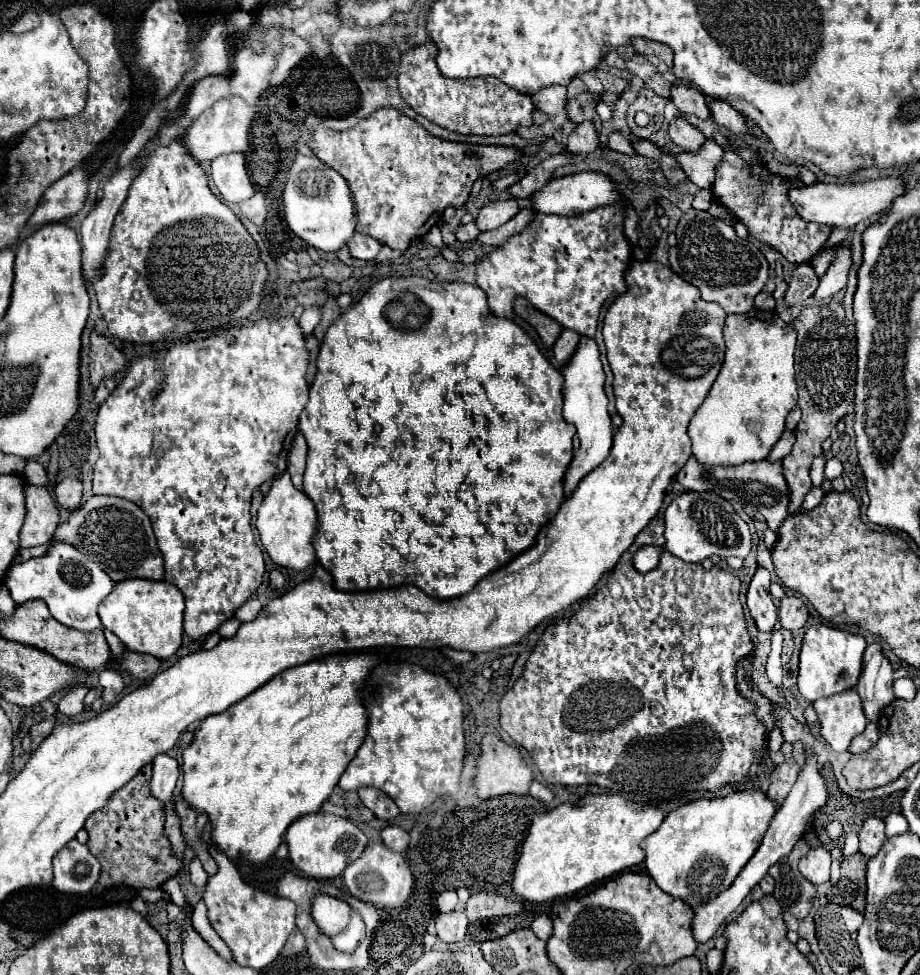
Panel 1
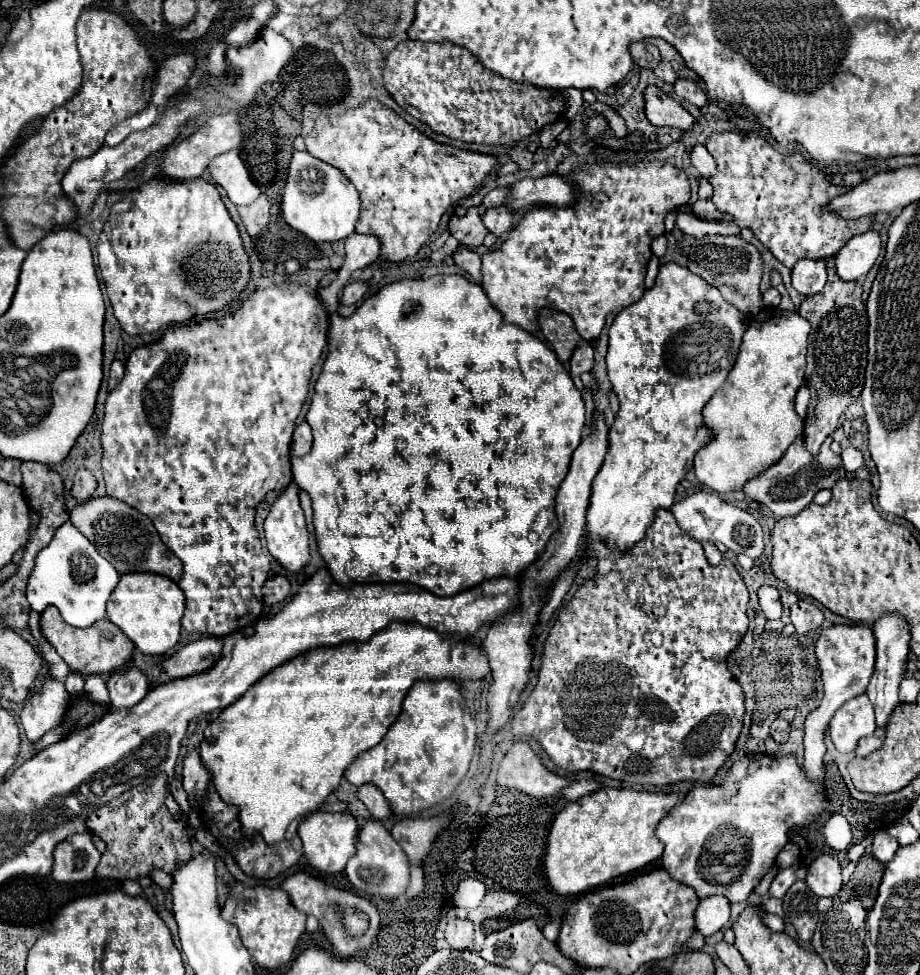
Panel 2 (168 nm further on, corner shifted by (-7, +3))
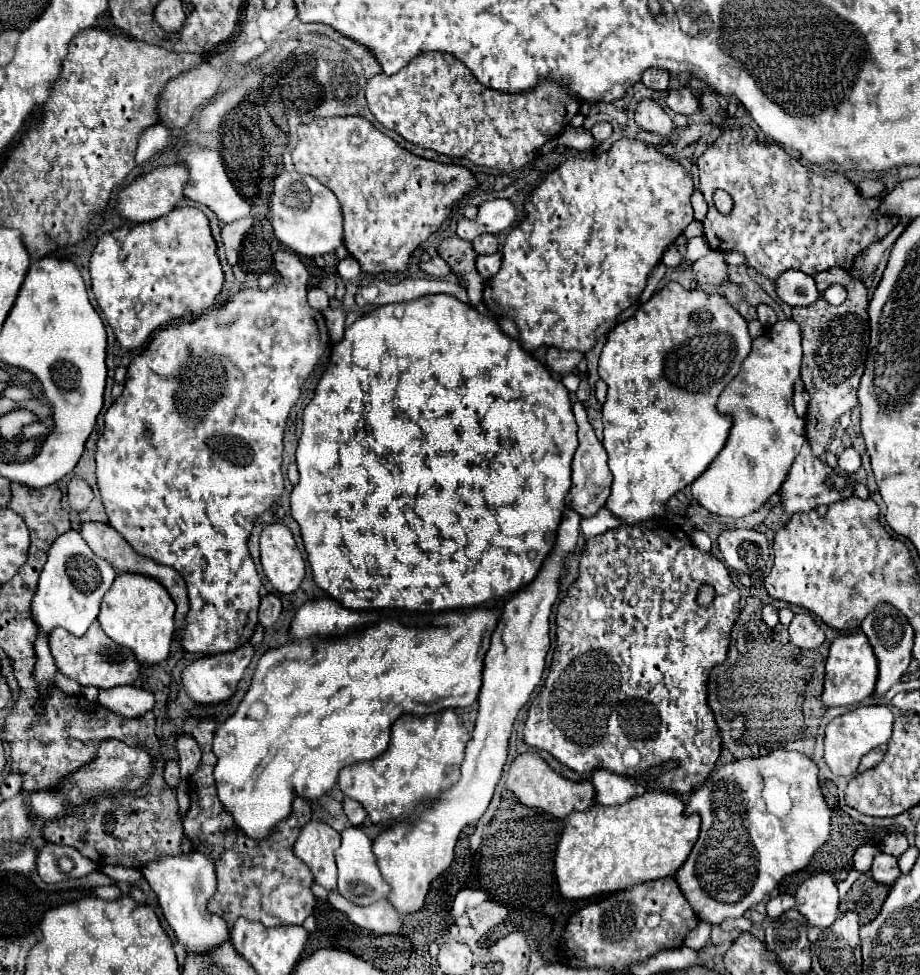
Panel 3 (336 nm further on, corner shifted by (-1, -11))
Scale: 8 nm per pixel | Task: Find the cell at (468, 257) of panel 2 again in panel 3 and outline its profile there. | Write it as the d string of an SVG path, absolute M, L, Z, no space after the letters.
M437 256L437 258L431 258L427 262L419 262L419 268L423 272L427 272L429 276L435 276L435 278L445 278L447 274L451 274L451 268Z

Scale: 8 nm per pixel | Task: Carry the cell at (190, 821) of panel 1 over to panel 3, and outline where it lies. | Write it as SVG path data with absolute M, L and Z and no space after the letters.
M177 736L177 754L179 754L179 766L181 776L191 776L197 770L197 764L201 762L201 750L197 742L191 736Z

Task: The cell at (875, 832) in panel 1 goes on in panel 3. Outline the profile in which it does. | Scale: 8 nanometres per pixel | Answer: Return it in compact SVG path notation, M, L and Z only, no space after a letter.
M879 852L873 860L873 868L871 868L871 876L875 882L881 884L893 884L899 878L899 868L897 868L897 858Z

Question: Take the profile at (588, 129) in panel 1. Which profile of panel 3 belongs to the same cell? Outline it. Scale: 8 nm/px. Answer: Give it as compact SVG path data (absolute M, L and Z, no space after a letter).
M599 122L599 124L595 124L593 126L593 138L597 140L597 142L603 142L605 138L609 138L611 136L611 132L613 132L613 128L611 128L611 124L609 122Z

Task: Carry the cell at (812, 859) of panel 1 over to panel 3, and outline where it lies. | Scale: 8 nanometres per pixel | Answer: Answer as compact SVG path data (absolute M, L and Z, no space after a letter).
M819 872L803 880L795 892L797 910L807 918L809 926L829 928L839 916L839 892L835 880L827 872Z

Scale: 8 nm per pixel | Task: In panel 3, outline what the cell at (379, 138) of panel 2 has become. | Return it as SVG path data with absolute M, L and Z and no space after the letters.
M361 116L319 118L297 128L299 142L293 150L295 172L321 180L339 200L343 210L343 238L349 254L367 274L403 272L415 248L425 242L449 218L453 206L477 186L475 176L457 164L441 164L413 156L395 140L381 134L369 120Z

